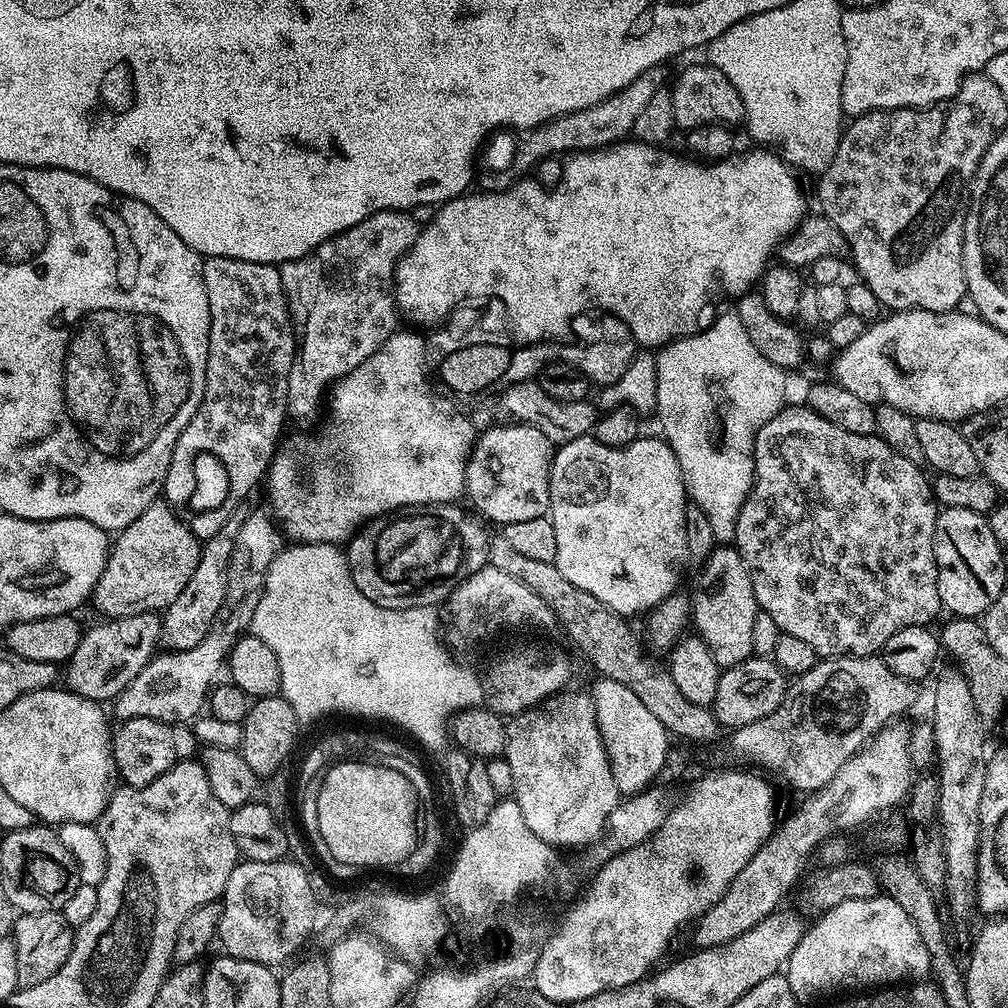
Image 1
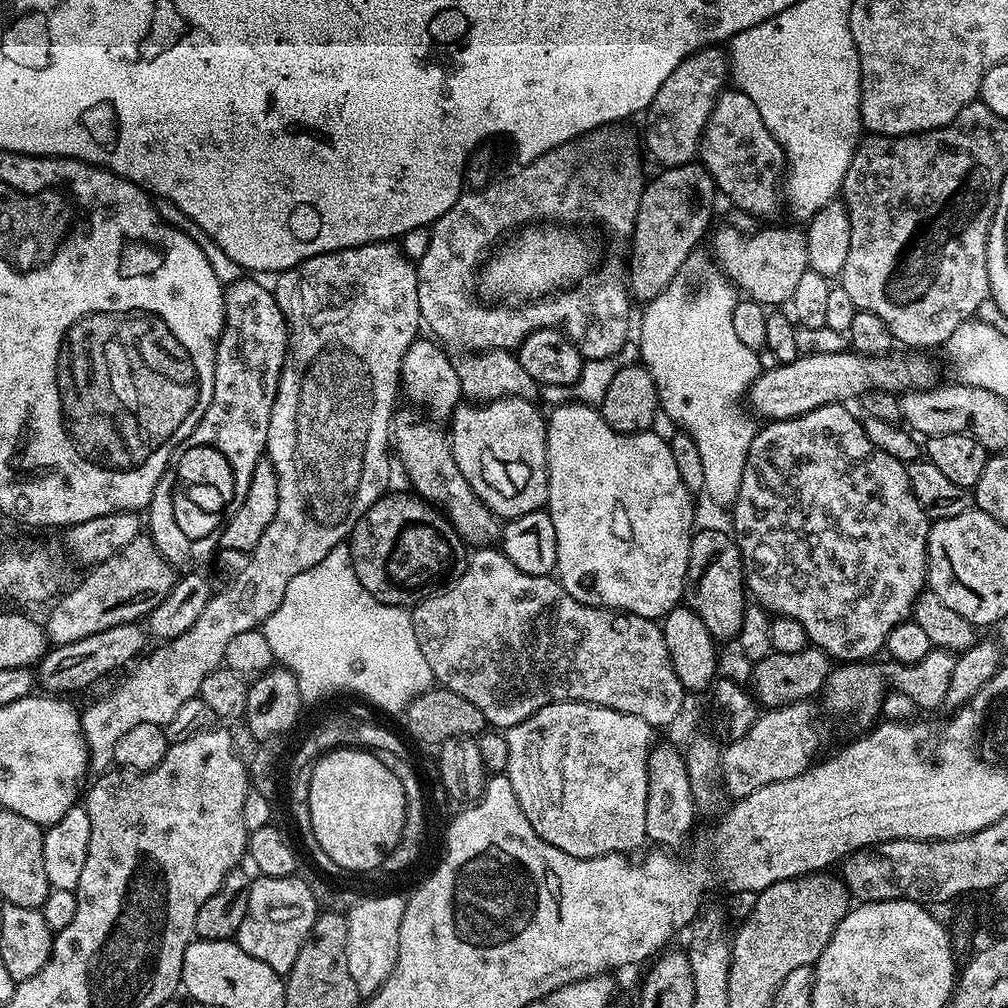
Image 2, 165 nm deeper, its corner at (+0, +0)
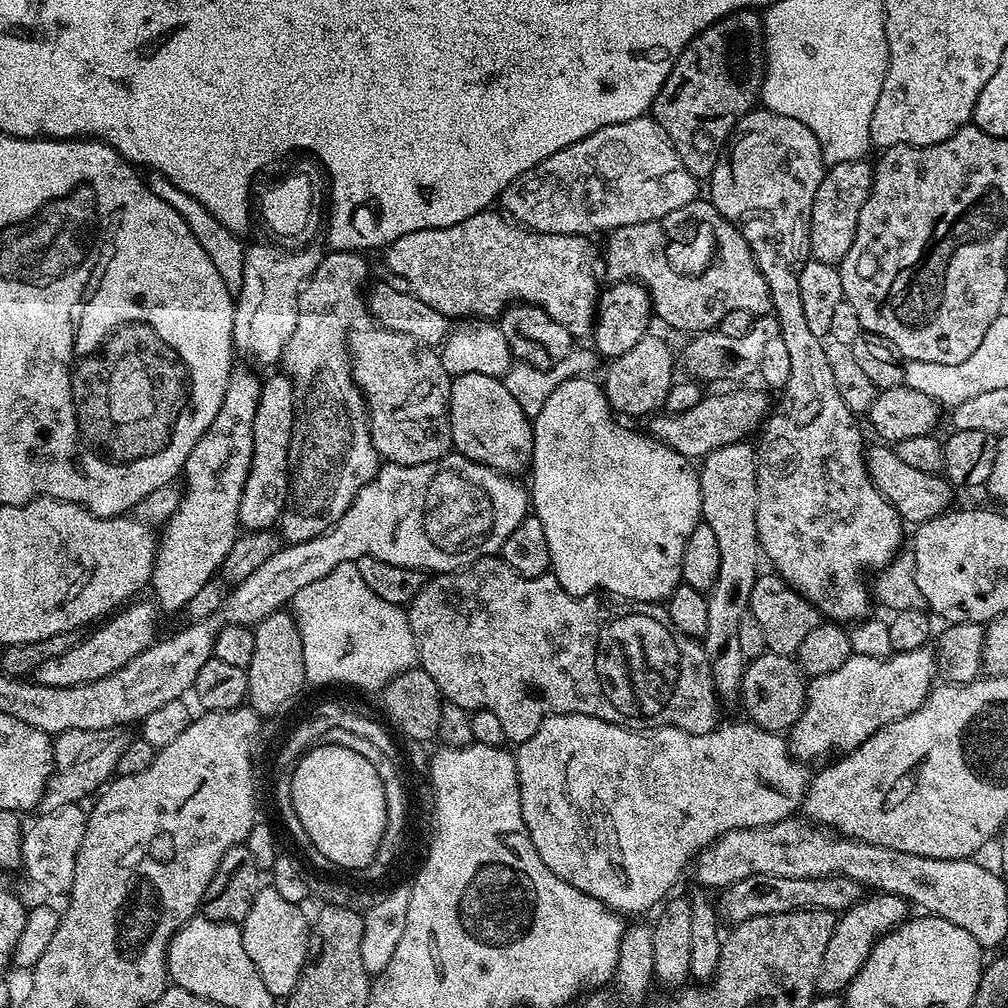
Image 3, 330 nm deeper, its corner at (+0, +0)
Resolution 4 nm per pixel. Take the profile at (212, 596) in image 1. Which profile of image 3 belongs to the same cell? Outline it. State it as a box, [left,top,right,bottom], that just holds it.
[238,374,298,532]

